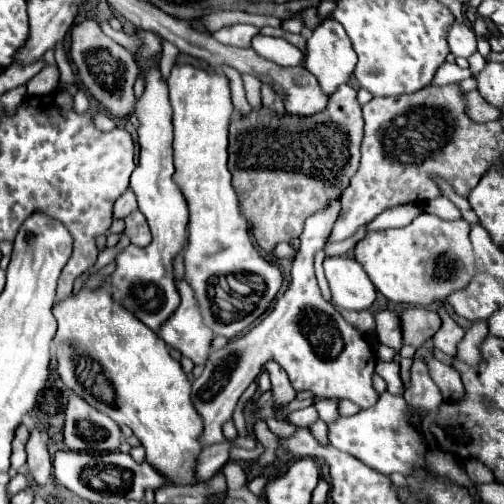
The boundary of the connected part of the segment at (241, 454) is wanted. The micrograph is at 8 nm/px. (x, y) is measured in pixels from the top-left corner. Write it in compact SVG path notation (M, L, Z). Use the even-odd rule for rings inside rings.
M257 442L256 448L246 450L243 448L232 448L230 451L230 459L234 461L244 460L248 462L256 461L264 452L264 446Z

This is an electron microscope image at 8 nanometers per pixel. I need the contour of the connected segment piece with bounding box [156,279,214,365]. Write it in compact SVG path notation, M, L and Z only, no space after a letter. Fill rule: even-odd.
M186 279L176 281L176 289L180 293L182 303L174 311L174 315L170 315L170 319L160 327L156 335L168 347L178 349L182 357L192 359L194 365L206 365L214 331L202 323L200 305Z

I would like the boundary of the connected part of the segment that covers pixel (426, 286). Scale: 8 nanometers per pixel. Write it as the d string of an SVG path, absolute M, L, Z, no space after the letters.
M420 213L410 225L400 229L384 229L384 231L368 231L366 237L354 247L354 259L364 267L366 275L374 283L374 287L392 303L412 305L412 307L428 307L434 303L446 301L446 297L454 291L466 289L476 275L476 257L472 251L472 243L468 239L470 225L464 219L444 221L432 213Z

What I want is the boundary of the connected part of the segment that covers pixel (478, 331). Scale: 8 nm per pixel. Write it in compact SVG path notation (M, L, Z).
M486 321L472 323L472 327L466 331L464 339L458 343L458 357L468 365L476 365L480 361L478 345L486 335L488 335L488 323Z

